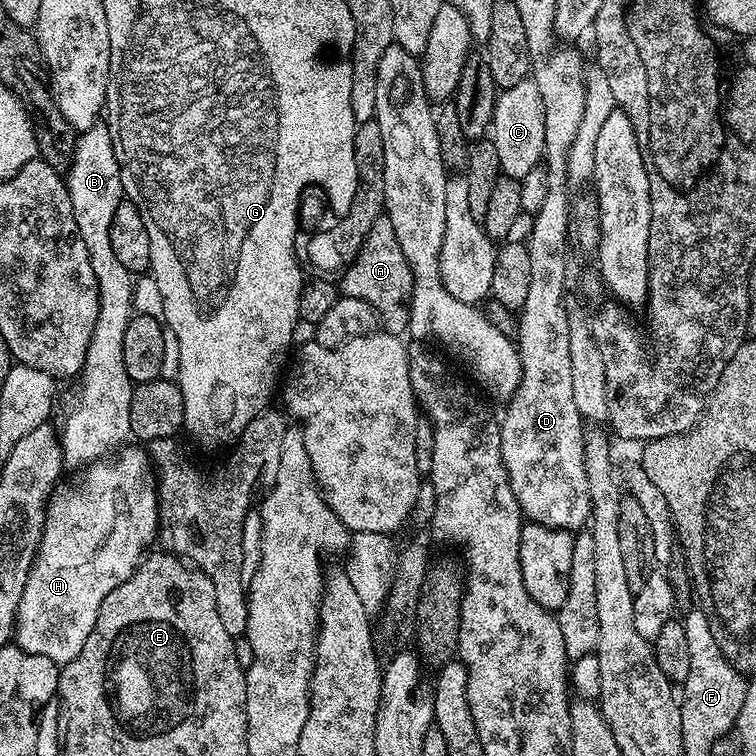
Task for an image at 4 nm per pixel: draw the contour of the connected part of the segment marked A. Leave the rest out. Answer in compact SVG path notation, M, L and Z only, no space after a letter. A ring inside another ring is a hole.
M387 214L378 218L374 226L370 226L370 234L366 234L366 242L358 250L352 263L343 269L344 277L338 280L341 293L350 298L358 298L372 307L381 321L383 331L404 334L408 332L408 309L412 303L412 265L408 263L406 254L402 254L402 246L398 246L398 234L394 234L394 222L390 222Z

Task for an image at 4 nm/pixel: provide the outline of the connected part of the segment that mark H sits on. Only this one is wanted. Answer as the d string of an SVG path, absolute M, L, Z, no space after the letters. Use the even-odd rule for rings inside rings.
M143 447L126 448L119 453L121 456L117 458L116 464L89 463L86 468L88 473L80 488L70 488L64 496L56 490L48 498L44 533L40 536L32 569L28 571L26 586L18 602L14 644L24 652L42 654L58 666L71 662L82 646L86 646L86 638L90 638L90 630L94 630L94 622L98 622L102 598L106 598L114 586L126 582L126 578L136 572L145 555L144 547L158 536L160 501L157 497L158 476L153 461Z

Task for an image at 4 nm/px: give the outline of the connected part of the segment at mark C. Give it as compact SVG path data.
M535 79L518 82L518 86L503 89L497 95L490 137L490 148L497 156L500 171L514 181L521 182L541 161L544 154L544 103L538 94Z

